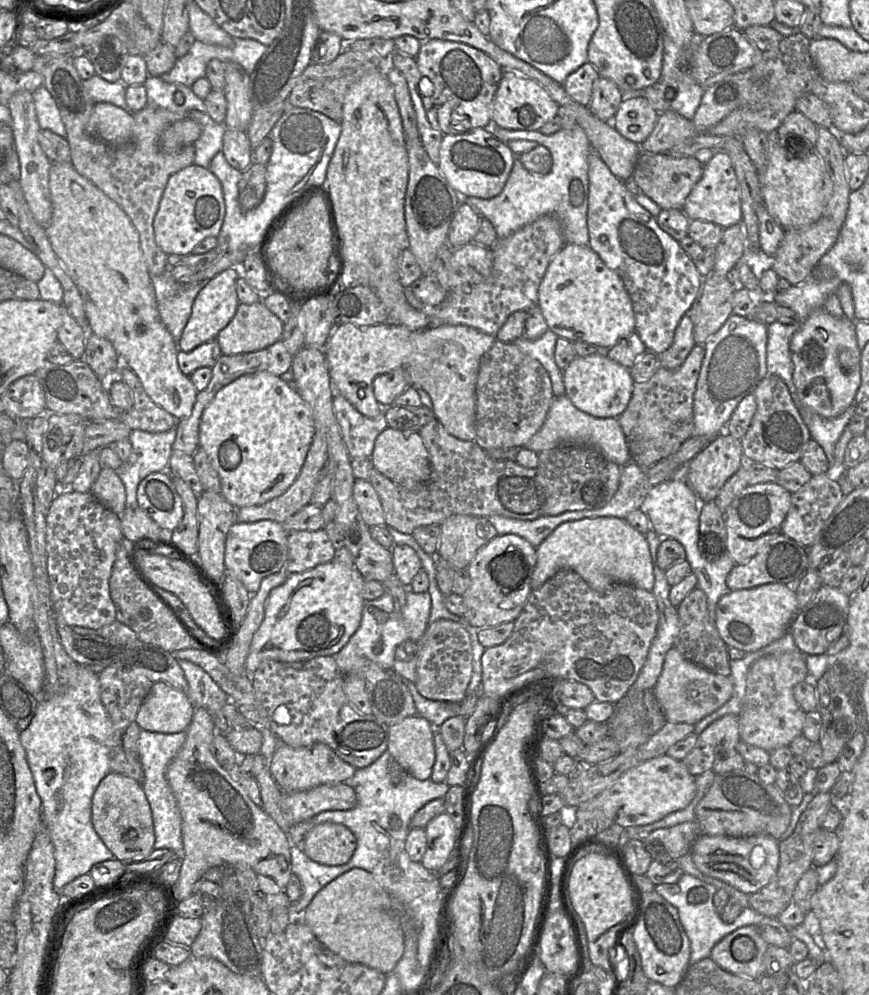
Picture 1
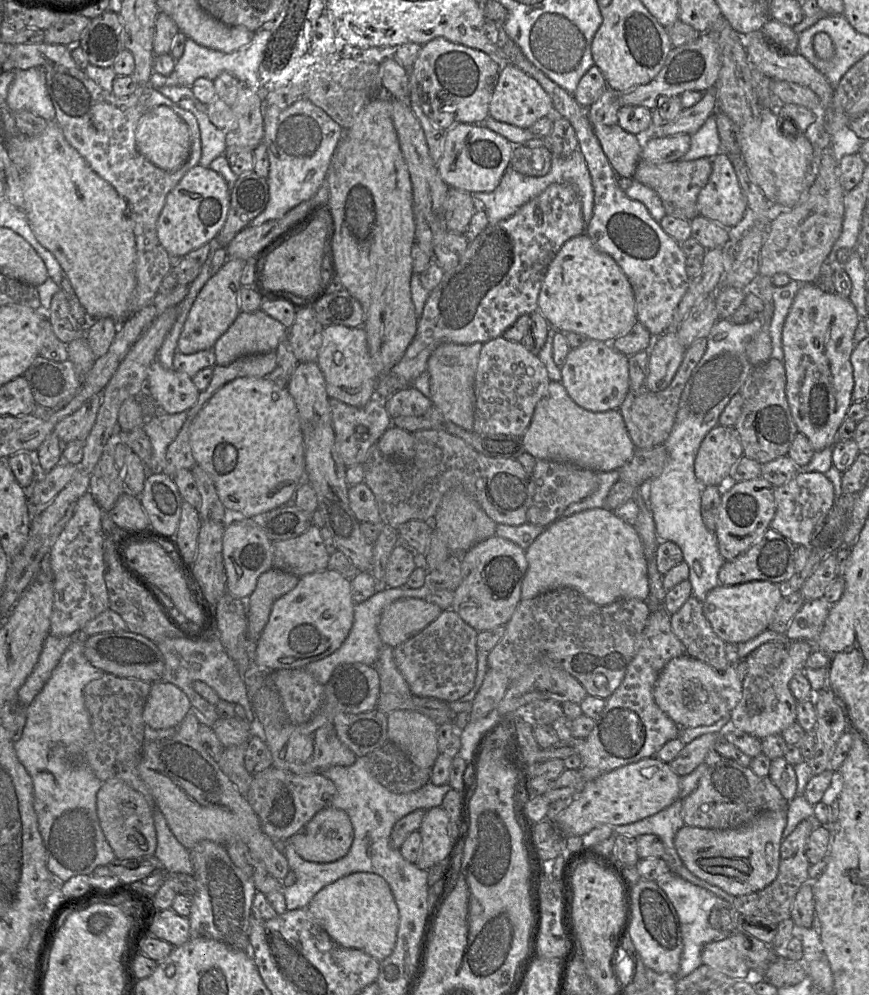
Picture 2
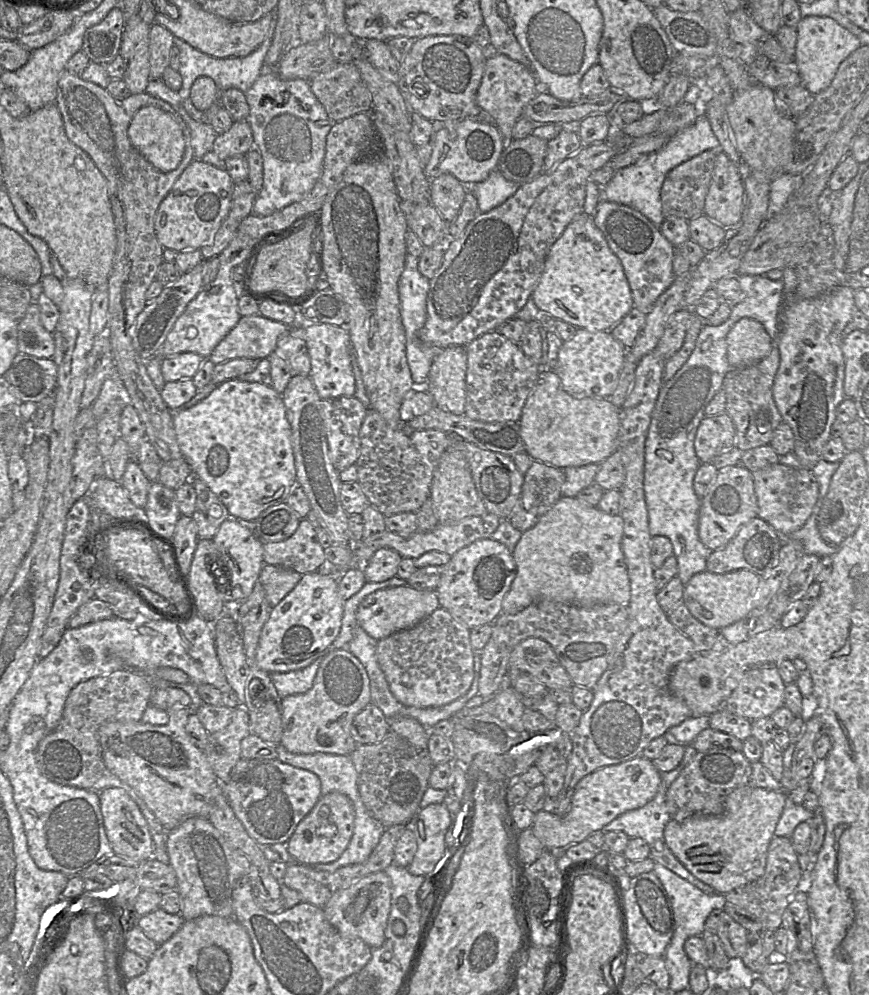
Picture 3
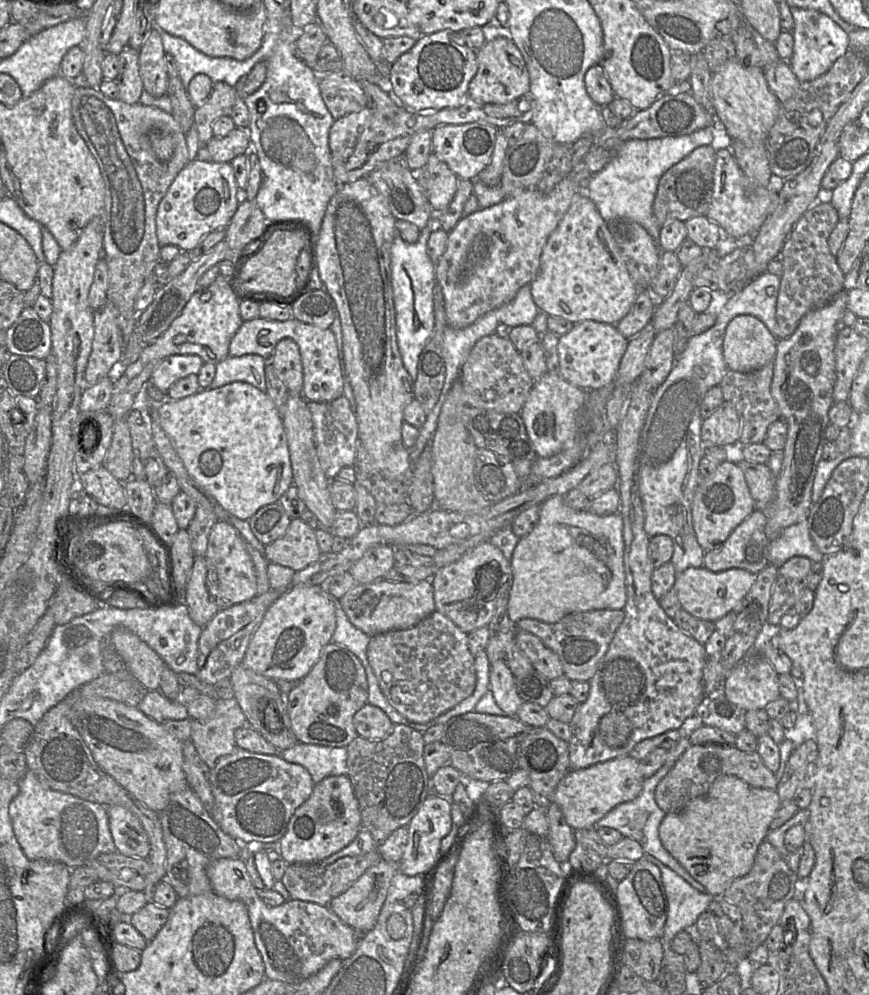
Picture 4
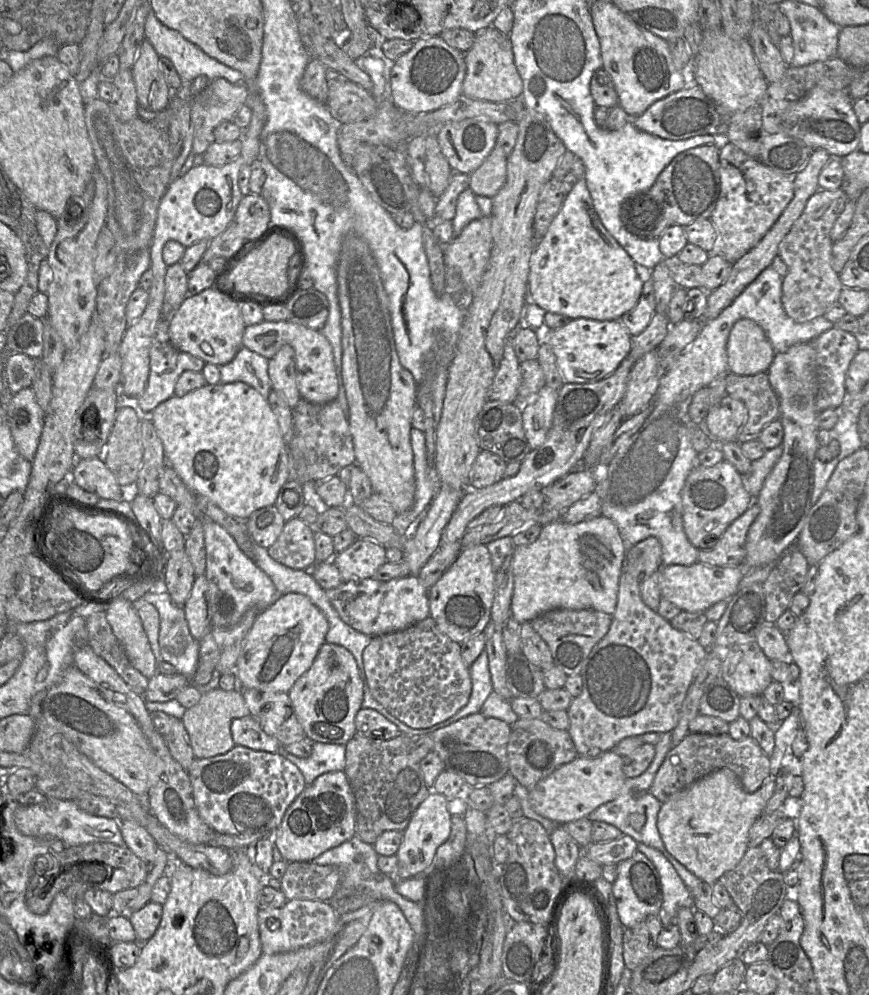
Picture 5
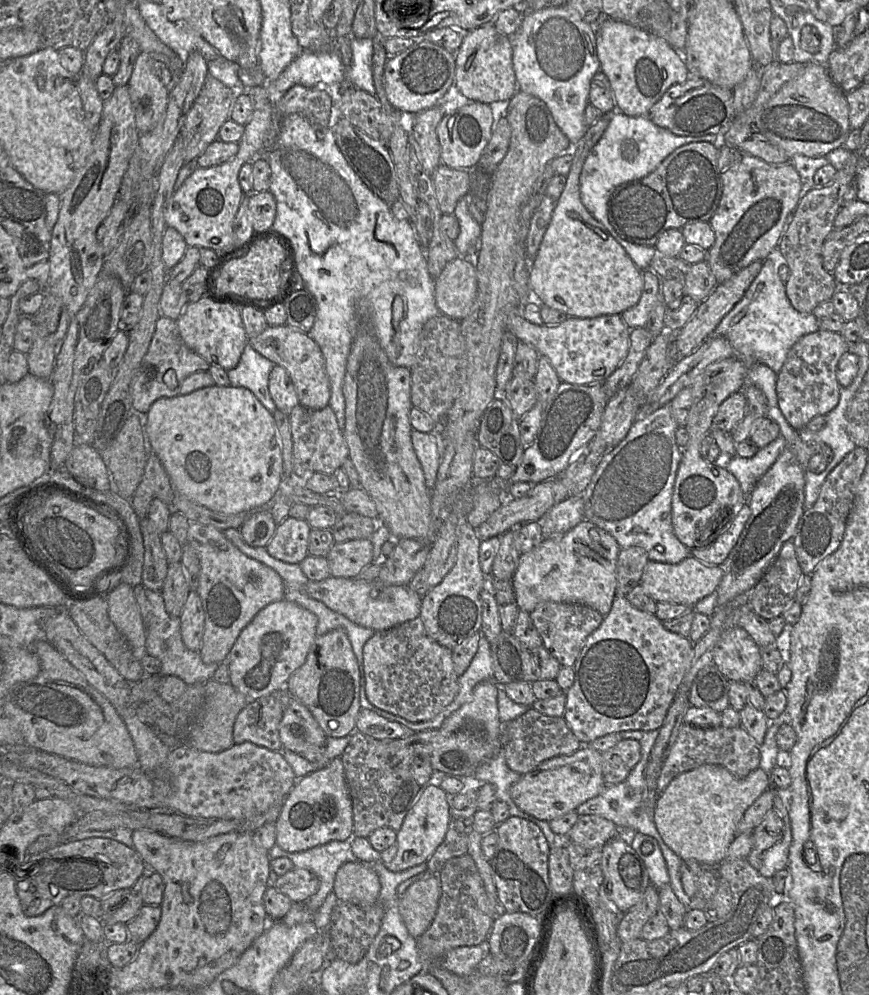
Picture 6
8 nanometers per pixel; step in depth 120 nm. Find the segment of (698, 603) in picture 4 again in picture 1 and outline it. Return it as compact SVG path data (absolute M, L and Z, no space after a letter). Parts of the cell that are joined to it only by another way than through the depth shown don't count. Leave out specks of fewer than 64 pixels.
M768 583L723 595L717 603L715 624L728 647L755 652L790 632L790 625L798 612L792 584Z

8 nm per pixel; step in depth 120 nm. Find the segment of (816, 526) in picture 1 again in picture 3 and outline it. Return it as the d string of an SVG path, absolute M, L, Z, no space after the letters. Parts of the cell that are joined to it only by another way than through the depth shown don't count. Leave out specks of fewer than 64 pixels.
M780 463L752 472L758 502L758 516L789 537L812 515L819 500L819 484L811 470Z

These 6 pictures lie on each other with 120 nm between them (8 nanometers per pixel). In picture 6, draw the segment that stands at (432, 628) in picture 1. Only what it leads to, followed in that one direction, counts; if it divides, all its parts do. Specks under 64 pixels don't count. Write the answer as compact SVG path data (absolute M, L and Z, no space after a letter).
M420 617L383 631L375 631L363 648L366 696L376 707L410 722L432 719L455 698L459 676L454 670L452 651L433 640L426 632Z

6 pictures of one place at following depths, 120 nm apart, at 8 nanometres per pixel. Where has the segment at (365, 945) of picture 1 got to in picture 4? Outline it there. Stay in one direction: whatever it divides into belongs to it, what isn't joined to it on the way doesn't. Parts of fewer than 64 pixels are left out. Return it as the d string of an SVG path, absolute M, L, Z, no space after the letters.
M382 859L378 864L368 868L345 892L333 898L329 904L330 909L359 935L365 935L376 925L391 880L397 871L398 864Z

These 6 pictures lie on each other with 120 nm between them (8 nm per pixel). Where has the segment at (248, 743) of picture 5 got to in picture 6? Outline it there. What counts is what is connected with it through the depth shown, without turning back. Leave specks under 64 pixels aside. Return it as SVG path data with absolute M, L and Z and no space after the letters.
M285 686L269 695L249 700L234 722L234 743L250 742L272 751L282 751L279 724L292 699Z

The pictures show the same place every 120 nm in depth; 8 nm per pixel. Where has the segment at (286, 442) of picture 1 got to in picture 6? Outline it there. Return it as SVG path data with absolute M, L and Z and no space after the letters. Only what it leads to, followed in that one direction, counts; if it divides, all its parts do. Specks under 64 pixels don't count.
M214 384L186 395L158 398L147 415L145 433L176 493L217 513L237 514L267 504L277 492L283 479L281 438L273 414L250 389Z

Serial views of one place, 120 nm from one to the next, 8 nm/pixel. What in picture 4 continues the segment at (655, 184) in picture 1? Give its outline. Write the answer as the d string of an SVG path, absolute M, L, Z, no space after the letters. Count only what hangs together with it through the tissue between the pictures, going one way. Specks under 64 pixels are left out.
M708 145L692 151L667 170L658 183L653 203L653 214L660 227L671 220L687 220L705 216L712 199L716 150Z

